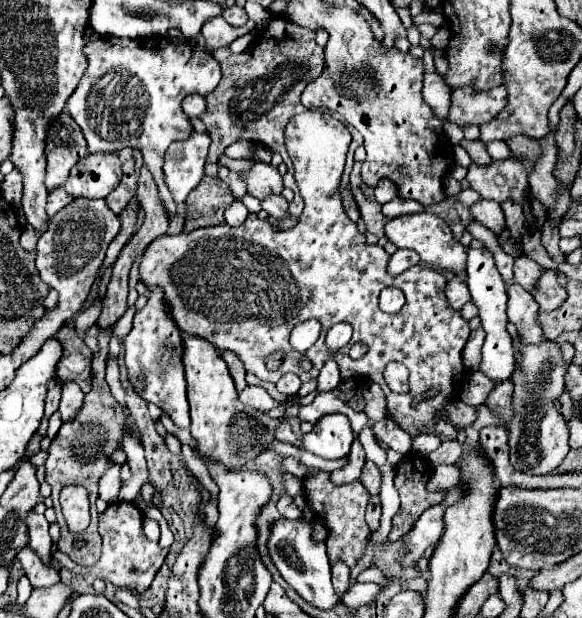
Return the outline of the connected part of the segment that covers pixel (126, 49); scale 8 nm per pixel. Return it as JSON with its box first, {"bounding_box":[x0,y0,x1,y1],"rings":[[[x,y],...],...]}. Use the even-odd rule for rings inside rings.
{"bounding_box":[66,16,254,216],"rings":[[[218,16],[218,18],[210,18],[204,24],[202,36],[204,36],[206,46],[196,46],[190,40],[174,42],[174,40],[168,40],[164,36],[160,36],[160,38],[138,38],[138,40],[112,36],[112,38],[100,38],[94,44],[86,44],[84,54],[88,56],[88,68],[86,68],[80,84],[76,86],[72,96],[68,98],[66,110],[80,124],[84,138],[88,142],[88,150],[90,152],[116,152],[116,150],[126,148],[126,146],[140,150],[144,156],[146,168],[150,170],[156,184],[160,186],[160,196],[164,198],[164,204],[170,206],[172,216],[174,216],[176,204],[172,202],[172,196],[168,194],[168,188],[164,186],[162,162],[164,162],[164,152],[172,142],[190,138],[190,134],[194,132],[192,122],[182,112],[182,100],[190,94],[210,94],[216,88],[216,84],[220,82],[220,66],[218,66],[216,58],[212,56],[212,52],[220,46],[232,44],[238,36],[242,36],[244,32],[250,32],[252,28],[254,28],[254,22],[250,19],[244,28],[234,28],[228,22],[224,22],[222,16]]]}

